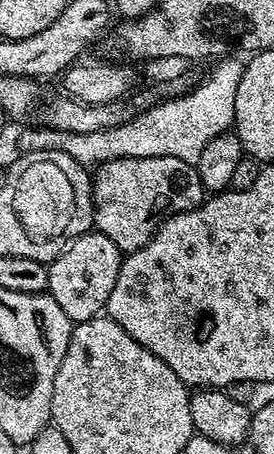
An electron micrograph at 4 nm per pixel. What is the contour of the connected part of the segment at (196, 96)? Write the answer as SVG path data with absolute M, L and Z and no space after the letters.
M221 58L202 80L198 79L184 96L162 100L153 108L138 111L126 124L107 130L95 130L87 134L60 132L54 128L33 126L21 136L25 152L57 150L71 154L75 162L86 166L105 164L120 156L131 158L183 158L183 162L196 165L199 154L211 143L211 138L230 131L235 121L235 93L239 90L239 78L243 78L244 63L240 59Z

